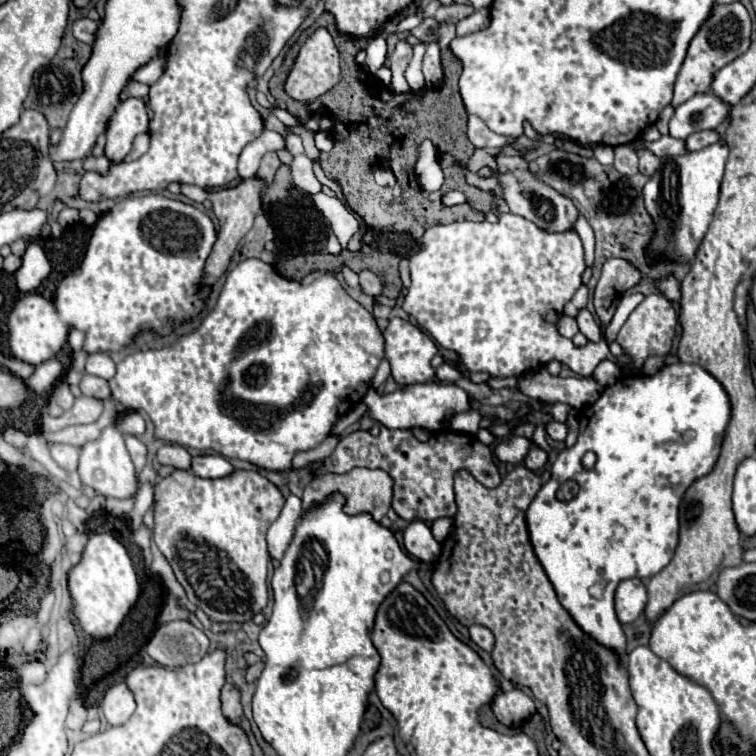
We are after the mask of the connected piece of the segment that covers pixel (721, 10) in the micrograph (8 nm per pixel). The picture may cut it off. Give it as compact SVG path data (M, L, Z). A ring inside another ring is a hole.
M718 4L710 20L698 30L698 34L690 42L686 60L676 78L672 106L676 108L678 104L690 100L692 96L706 92L714 80L714 72L718 72L722 66L730 64L734 58L746 52L746 48L750 46L750 34L752 34L752 20L742 4Z

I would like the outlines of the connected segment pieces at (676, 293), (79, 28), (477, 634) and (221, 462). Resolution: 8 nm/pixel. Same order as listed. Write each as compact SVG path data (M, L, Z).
M670 276L670 278L664 280L664 282L660 282L658 288L662 290L662 294L664 294L668 300L672 300L672 302L680 300L680 286L678 286L678 282L676 282L674 276Z
M82 18L82 20L74 22L72 30L74 30L74 38L76 40L86 42L86 44L94 44L96 32L98 32L98 22L94 22L90 18Z
M474 624L474 626L468 628L468 632L470 632L472 642L476 642L482 650L492 652L492 648L494 648L494 636L492 636L492 632L488 628L484 628L480 624Z
M220 454L210 456L194 456L192 472L200 478L226 478L234 472L234 466Z

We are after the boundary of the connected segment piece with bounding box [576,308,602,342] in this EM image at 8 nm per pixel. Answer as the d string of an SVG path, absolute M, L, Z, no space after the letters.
M582 308L582 310L578 312L576 322L578 322L578 326L580 326L580 332L582 332L588 340L592 340L592 342L600 342L600 340L602 340L600 326L594 322L592 314L590 314L586 308Z

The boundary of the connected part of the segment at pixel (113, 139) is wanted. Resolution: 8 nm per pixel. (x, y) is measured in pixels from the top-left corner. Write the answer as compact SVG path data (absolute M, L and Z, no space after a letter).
M140 98L124 100L108 122L104 154L112 162L122 162L132 148L132 140L138 134L148 132L148 112Z

